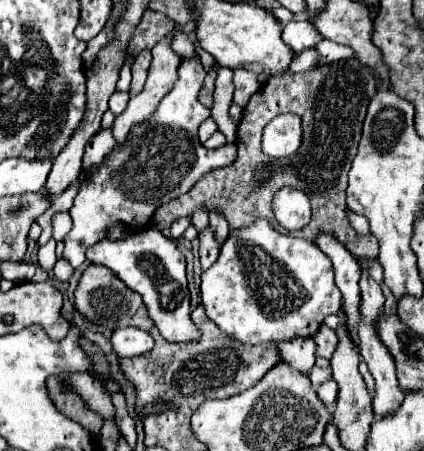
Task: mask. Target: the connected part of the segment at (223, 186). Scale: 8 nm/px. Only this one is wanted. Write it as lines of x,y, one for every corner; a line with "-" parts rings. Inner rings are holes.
352,58
352,60
340,60
340,62
332,62
332,64
324,64
324,66
318,66
318,68
314,68
314,70
308,70
308,72
298,72
298,74
280,74
280,76
272,76
256,94
254,94
254,98
252,98
252,102
248,102
248,106
244,108
244,116
242,116
242,120
240,120
240,126
238,126
238,138
236,138
236,146
238,146
238,158
236,158
236,162
232,162
232,166
224,166
224,168
220,168
220,170
210,170
208,174
204,174
204,178
200,178
200,182
196,182
196,186
188,192
188,194
184,194
184,196
180,196
180,198
176,198
176,200
172,200
172,202
168,202
168,204
164,204
160,210
156,210
156,214
154,214
154,220
152,220
152,226
154,228
158,228
160,232
166,232
168,228
170,228
170,224
174,222
174,220
178,220
178,218
182,218
182,216
192,216
192,212
196,210
196,208
200,208
200,206
208,206
208,210
214,210
214,208
218,208
220,206
220,210
224,212
224,216
226,216
226,220
230,222
230,226
232,228
238,228
238,226
246,226
246,224
252,224
256,218
268,218
270,222
272,222
272,226
278,226
278,220
274,218
274,212
272,212
272,196
280,190
280,188
284,188
284,186
298,186
298,188
302,188
304,192
308,192
308,196
310,196
310,202
312,202
312,220
302,228
302,230
294,230
294,232
290,232
290,230
286,230
286,234
292,234
292,236
300,236
300,238
304,238
304,240
310,240
312,242
312,238
314,238
314,234
316,232
330,232
330,234
334,234
336,238
340,238
340,242
344,242
348,248
350,248
350,244
354,246
360,246
362,248
362,256
370,256
370,258
376,258
378,256
378,242
376,242
376,238
372,236
372,234
368,234
368,238
360,238
358,234
356,234
356,230
352,230
352,226
348,226
348,206
346,206
346,186
348,186
348,170
350,170
350,164
352,164
352,158
356,156
356,148
358,148
358,140
360,140
360,132
362,132
362,122
364,122
364,116
366,116
366,108
368,108
368,104
370,104
370,100
372,100
372,96
376,94
376,82
374,82
374,78
372,78
372,74
370,74
370,68
366,68
360,60
356,60
356,58
-
284,112
294,112
294,114
298,114
298,116
302,116
302,120
304,120
304,142
302,142
302,146
300,146
300,150
294,154
294,156
290,156
290,158
282,158
282,160
270,160
268,156
264,156
262,154
262,146
260,146
260,138
262,138
262,130
264,130
266,124
274,118
274,116
278,116
278,114
284,114

